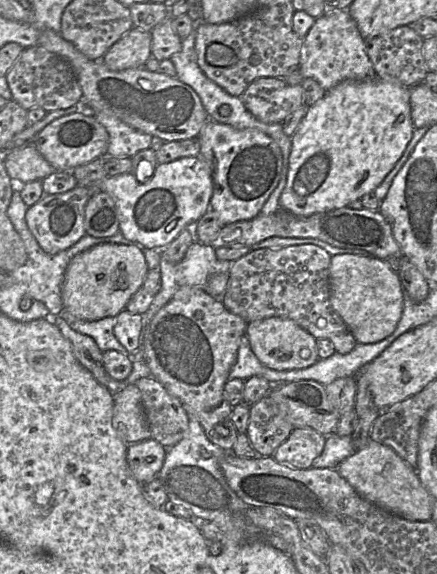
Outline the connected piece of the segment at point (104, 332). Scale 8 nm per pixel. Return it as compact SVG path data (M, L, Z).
M107 316L98 320L74 319L76 329L91 336L102 352L117 350L125 355L131 354L115 337L114 326L117 322L116 316Z

